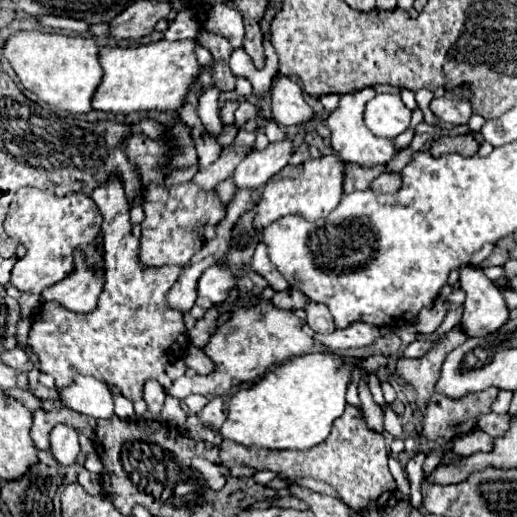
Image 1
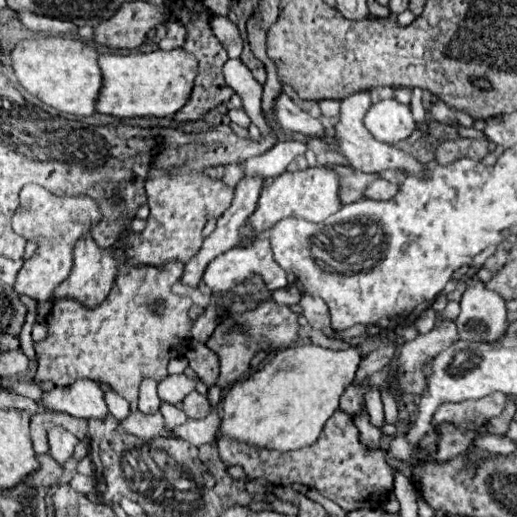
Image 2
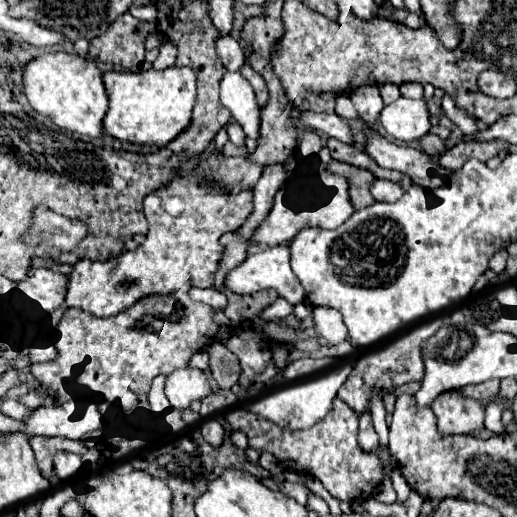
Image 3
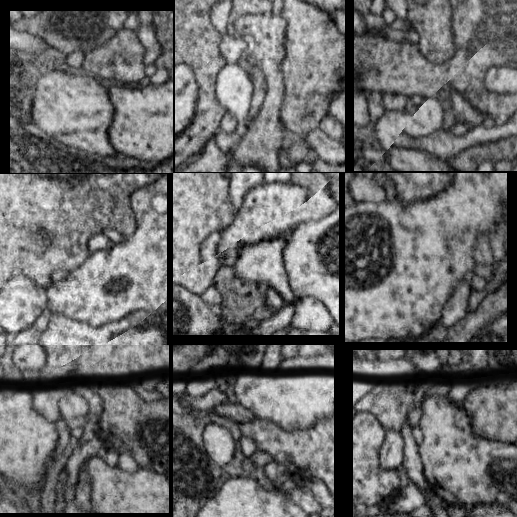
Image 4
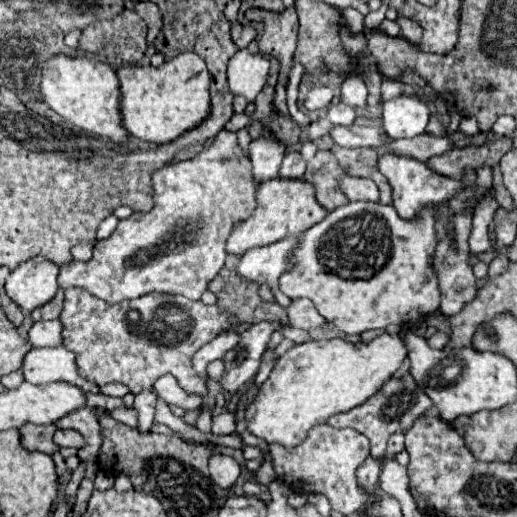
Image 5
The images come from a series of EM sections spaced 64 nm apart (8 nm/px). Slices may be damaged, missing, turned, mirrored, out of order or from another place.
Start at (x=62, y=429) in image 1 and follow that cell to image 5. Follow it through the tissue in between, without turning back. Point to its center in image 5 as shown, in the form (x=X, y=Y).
(x=71, y=439)

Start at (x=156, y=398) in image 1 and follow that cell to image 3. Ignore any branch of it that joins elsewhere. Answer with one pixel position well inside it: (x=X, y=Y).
(x=157, y=396)

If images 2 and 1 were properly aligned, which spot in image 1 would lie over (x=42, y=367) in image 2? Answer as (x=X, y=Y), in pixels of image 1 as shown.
(x=38, y=363)

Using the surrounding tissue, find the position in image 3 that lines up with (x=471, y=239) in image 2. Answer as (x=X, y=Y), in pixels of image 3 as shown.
(x=483, y=243)

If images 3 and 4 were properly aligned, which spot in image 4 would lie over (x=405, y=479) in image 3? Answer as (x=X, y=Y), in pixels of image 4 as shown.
(x=431, y=485)

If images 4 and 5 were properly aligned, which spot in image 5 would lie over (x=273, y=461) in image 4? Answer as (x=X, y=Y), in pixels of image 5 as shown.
(x=274, y=479)

